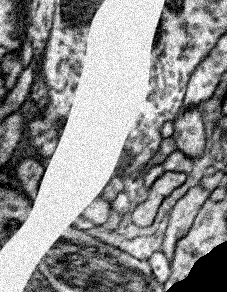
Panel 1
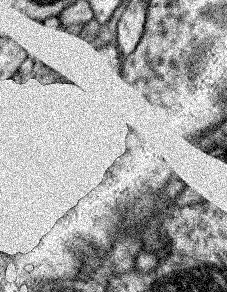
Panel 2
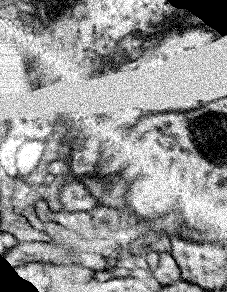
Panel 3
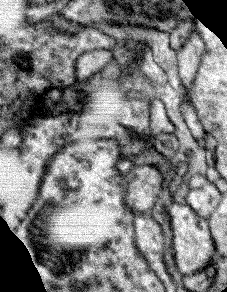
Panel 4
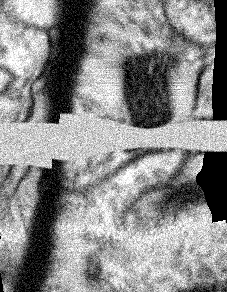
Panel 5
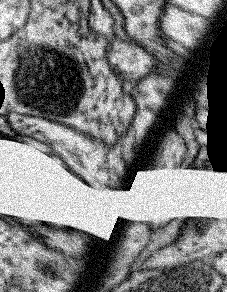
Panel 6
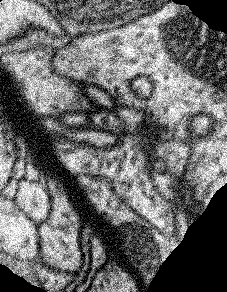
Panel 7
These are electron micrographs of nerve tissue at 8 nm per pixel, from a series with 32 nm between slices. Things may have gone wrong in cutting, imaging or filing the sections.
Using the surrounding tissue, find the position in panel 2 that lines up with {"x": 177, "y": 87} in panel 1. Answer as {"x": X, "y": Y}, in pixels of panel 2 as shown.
{"x": 136, "y": 64}

